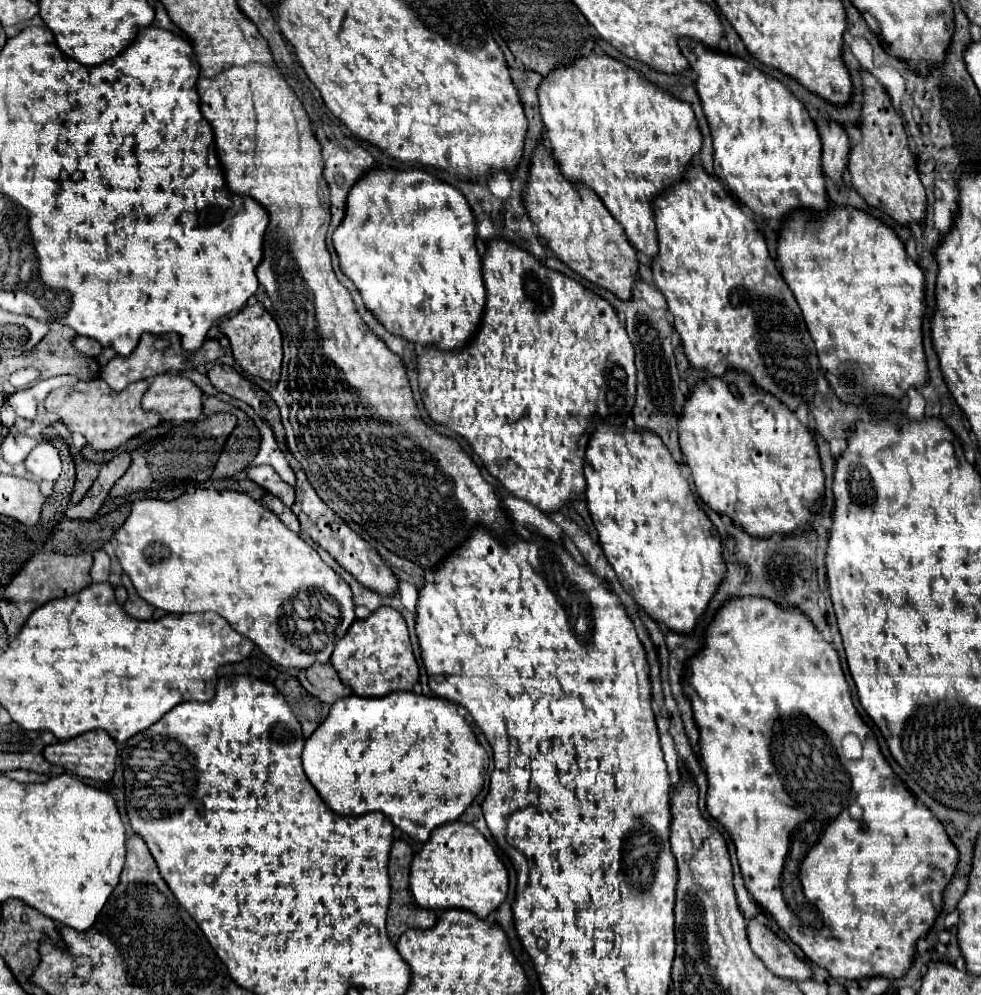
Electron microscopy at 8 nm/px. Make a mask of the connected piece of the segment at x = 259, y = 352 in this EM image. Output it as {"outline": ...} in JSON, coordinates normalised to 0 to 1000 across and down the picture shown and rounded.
{"outline":[[[264,307],[248,309],[240,319],[225,325],[225,335],[233,341],[240,365],[256,379],[264,379],[270,383],[284,383],[286,375],[286,361],[288,361],[288,343],[286,333],[280,321]]]}

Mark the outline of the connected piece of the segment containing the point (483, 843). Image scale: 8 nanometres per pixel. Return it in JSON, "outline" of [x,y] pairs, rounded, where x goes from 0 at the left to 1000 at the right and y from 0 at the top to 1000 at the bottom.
{"outline":[[[462,825],[441,833],[437,845],[421,861],[417,889],[425,910],[431,914],[474,914],[488,924],[496,924],[515,906],[519,881],[498,845],[482,829]]]}

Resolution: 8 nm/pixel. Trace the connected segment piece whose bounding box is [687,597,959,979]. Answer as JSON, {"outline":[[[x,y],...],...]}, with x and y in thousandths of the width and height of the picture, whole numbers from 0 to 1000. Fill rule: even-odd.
{"outline":[[[757,600],[751,604],[743,604],[729,618],[729,624],[721,634],[719,652],[715,652],[702,664],[700,684],[704,688],[700,692],[700,698],[704,703],[706,721],[715,737],[715,759],[717,759],[719,777],[723,785],[721,815],[743,835],[751,851],[751,863],[753,863],[757,887],[766,897],[766,902],[780,916],[786,918],[786,922],[804,940],[804,944],[817,952],[821,962],[833,968],[835,972],[843,974],[843,978],[849,984],[920,982],[933,964],[935,946],[949,936],[953,924],[961,914],[961,895],[973,877],[978,857],[976,851],[967,845],[967,841],[963,843],[963,833],[955,825],[955,821],[925,795],[925,791],[918,787],[918,783],[910,777],[910,773],[898,759],[890,735],[880,727],[878,719],[870,711],[866,690],[861,684],[853,654],[837,640],[837,636],[825,624],[825,620],[821,620],[812,612],[796,612],[788,608],[788,604],[780,604],[780,600],[770,600],[770,602]],[[863,737],[872,737],[880,747],[880,761],[874,765],[865,765],[857,757],[857,743]],[[867,809],[878,809],[880,819],[876,823],[867,821],[865,817]]]}

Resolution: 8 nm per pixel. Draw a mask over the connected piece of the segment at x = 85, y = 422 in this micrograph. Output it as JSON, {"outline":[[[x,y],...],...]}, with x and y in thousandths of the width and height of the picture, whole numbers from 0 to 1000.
{"outline":[[[105,381],[81,383],[76,389],[56,391],[46,401],[46,411],[60,417],[60,421],[74,433],[85,435],[89,445],[97,453],[115,453],[125,447],[131,439],[142,437],[144,433],[162,427],[164,417],[158,413],[146,413],[142,403],[150,393],[150,383],[140,383],[127,389],[125,393],[115,393]]]}

